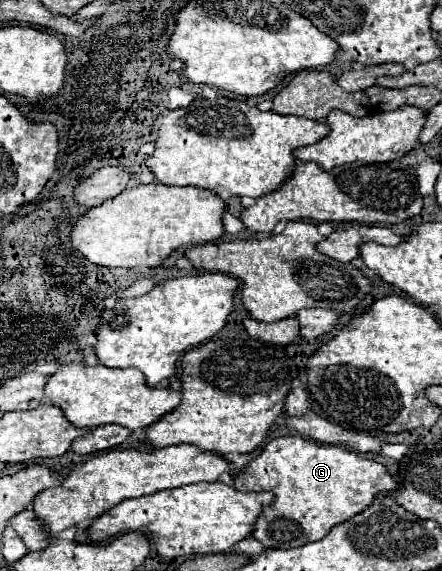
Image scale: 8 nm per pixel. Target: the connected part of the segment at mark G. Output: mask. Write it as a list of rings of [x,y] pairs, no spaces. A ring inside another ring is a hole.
[[[276,437],[266,443],[260,457],[256,457],[252,463],[246,465],[244,473],[234,477],[234,487],[238,491],[272,491],[276,495],[274,503],[260,513],[252,537],[274,549],[276,547],[292,549],[292,547],[302,547],[310,541],[324,539],[334,525],[344,523],[354,515],[362,513],[368,505],[372,505],[376,495],[394,491],[398,483],[392,479],[392,475],[386,471],[384,465],[366,459],[362,455],[356,455],[344,447],[320,445],[302,437]]]

